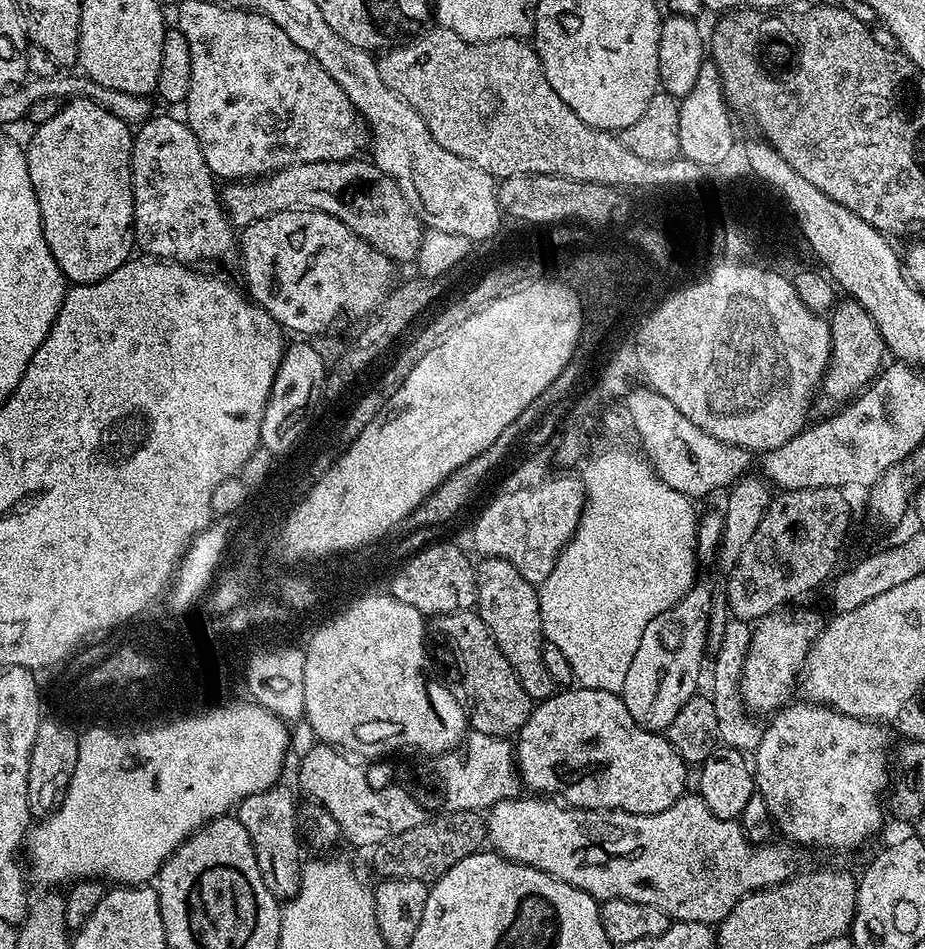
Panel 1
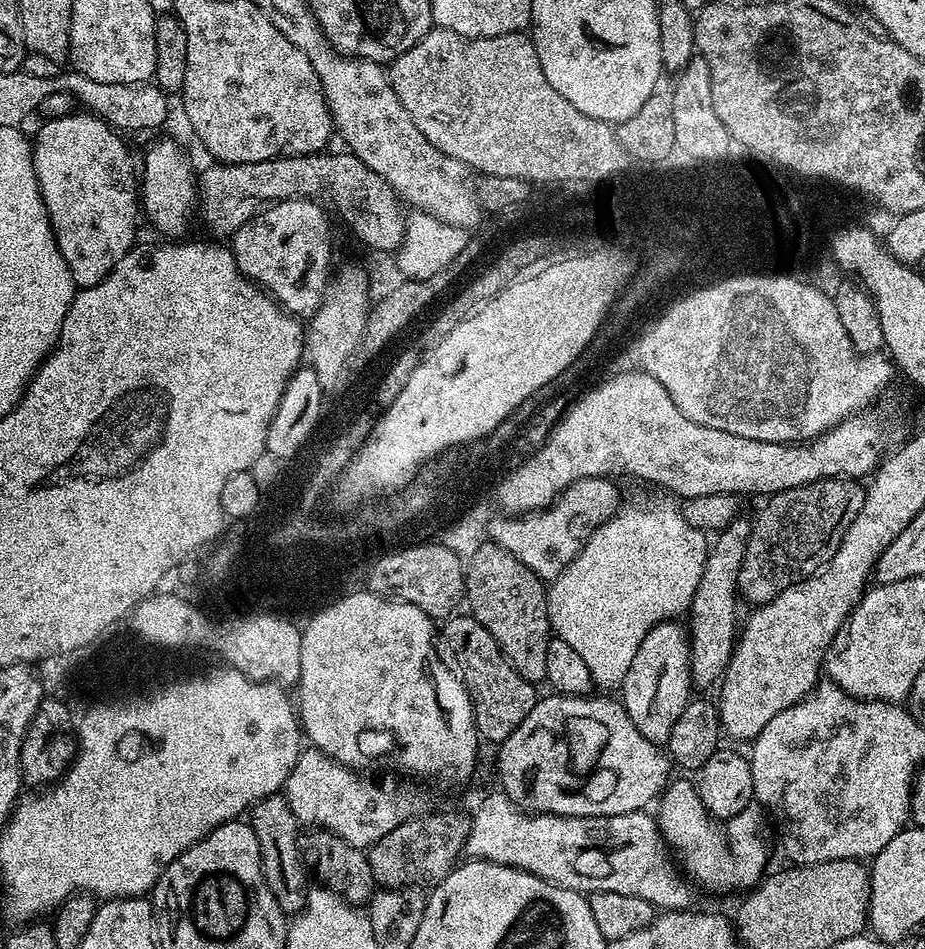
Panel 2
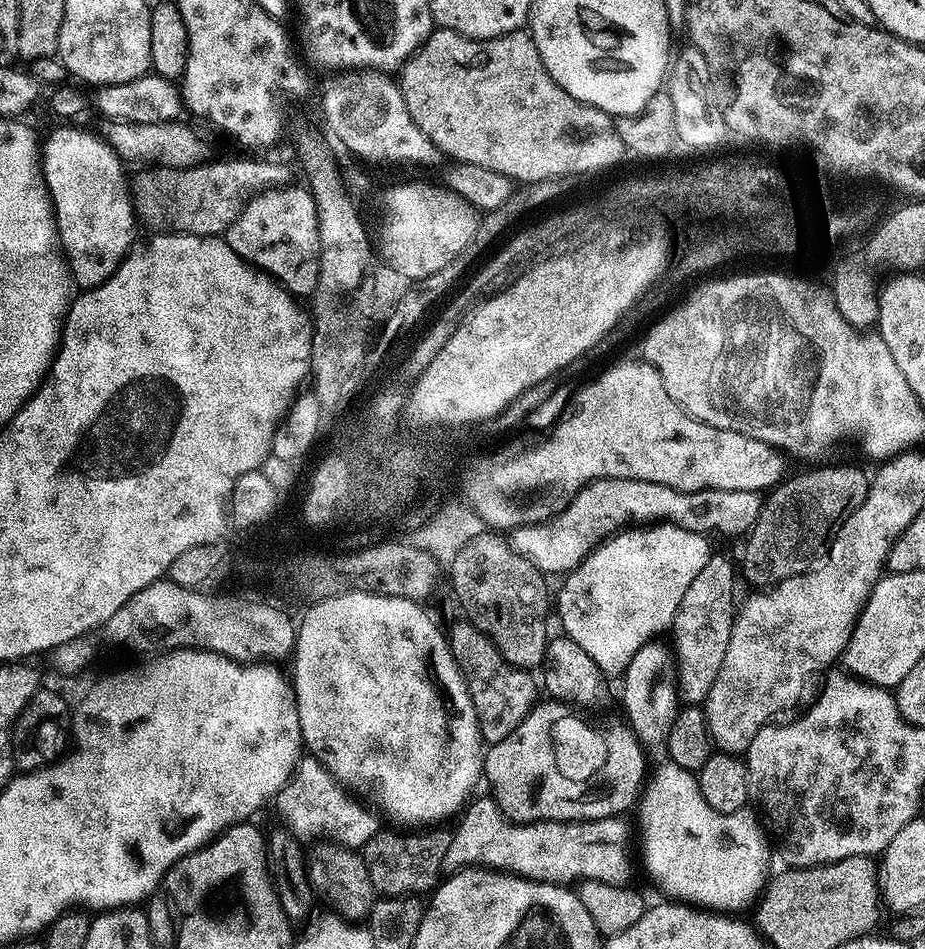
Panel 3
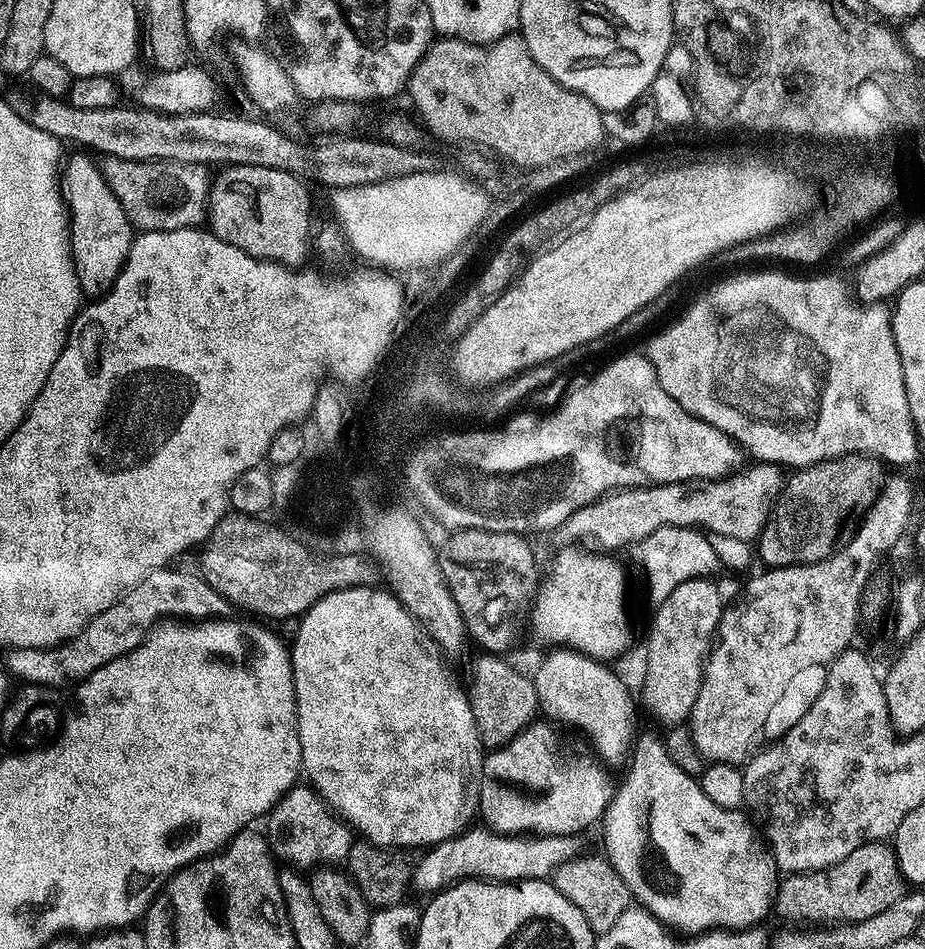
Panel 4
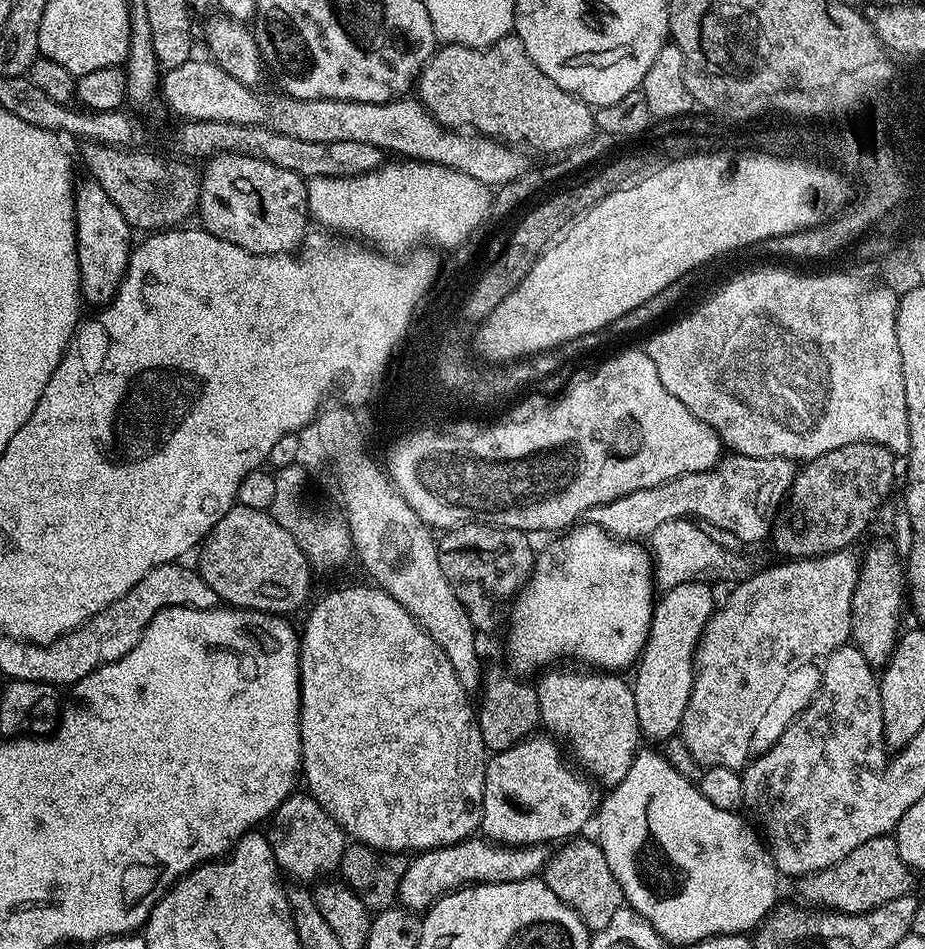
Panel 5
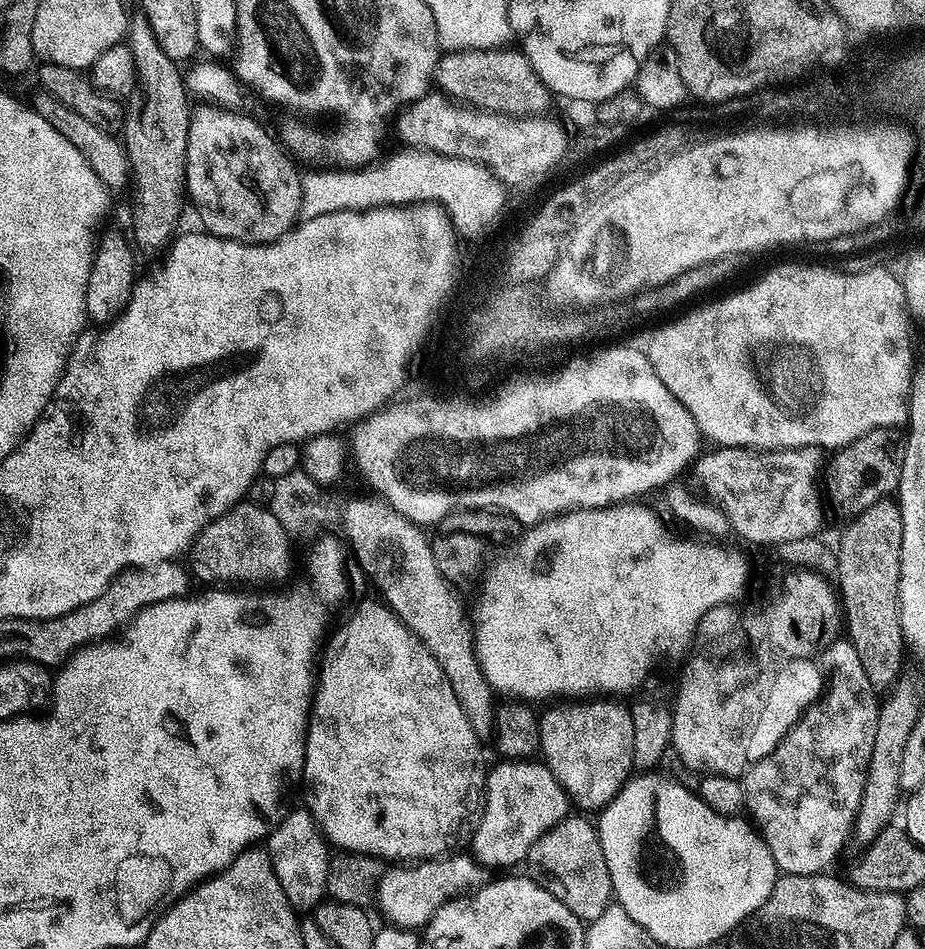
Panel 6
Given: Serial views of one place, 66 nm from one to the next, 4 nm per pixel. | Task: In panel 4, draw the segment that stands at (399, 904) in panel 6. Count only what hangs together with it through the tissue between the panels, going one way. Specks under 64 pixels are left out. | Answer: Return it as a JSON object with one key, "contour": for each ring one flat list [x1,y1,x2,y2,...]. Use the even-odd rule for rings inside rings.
{"contour":[[487,826,469,827,467,830,451,836,441,844,431,845,426,855,418,862,418,884,435,894,443,889,451,888,461,880,486,880,489,882,515,882,518,880,548,880,559,871,563,864,571,861,577,854,576,840,570,836,541,836,539,834,505,834,493,832]]}

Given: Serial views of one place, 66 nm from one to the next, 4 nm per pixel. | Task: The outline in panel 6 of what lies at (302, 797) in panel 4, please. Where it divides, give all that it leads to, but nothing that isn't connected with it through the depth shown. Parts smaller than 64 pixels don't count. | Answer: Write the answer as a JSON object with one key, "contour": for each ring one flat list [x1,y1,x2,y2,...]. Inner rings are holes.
{"contour":[[289,811,283,816,280,824,266,838,266,851,278,874,278,882,282,882,282,890,293,908,312,910,325,899,328,891,330,845,311,811,303,811]]}

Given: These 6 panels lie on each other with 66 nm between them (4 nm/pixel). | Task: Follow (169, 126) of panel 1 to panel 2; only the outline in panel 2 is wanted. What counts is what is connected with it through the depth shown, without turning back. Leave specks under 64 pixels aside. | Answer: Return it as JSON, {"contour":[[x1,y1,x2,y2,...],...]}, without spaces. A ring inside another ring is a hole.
{"contour":[[164,140,161,142,161,144,152,144,149,146,148,153,146,153,144,156,144,180,143,180,143,176,142,176,142,183,139,185,138,192,139,192,139,195,142,197,143,215,144,215,144,212,146,215,148,215,149,222,152,223,153,226,156,227,157,230,160,231,162,235,164,235,161,237,180,238,185,235,185,233,183,234,183,232,186,231,188,228,188,219,190,219,191,216,194,216,194,199,196,196,197,188,198,188,198,184,197,184,197,181,194,179,194,172,193,172,193,176,192,176,192,168,190,165,188,165,187,158,184,157,182,153,180,153,180,148,178,145,174,144,170,148,169,142]]}

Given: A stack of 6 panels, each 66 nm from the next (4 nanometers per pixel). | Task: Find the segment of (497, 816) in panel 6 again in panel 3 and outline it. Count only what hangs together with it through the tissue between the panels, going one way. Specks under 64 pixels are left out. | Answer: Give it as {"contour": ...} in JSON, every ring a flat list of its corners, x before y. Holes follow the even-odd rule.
{"contour":[[548,702,552,704,537,703,532,713,526,717,518,726,518,730,514,730,514,734,510,734,510,738,502,738,502,742,491,745,484,754,484,775,483,779,488,780,488,784,492,787,490,792,491,799,495,800,496,807,500,813,504,815,504,819,511,820,513,824,536,824,539,820,559,820,567,822,570,820,607,820,609,818,619,817,620,812,624,812,628,807,637,803,638,797,642,791,642,785,646,780,646,768,644,772,644,756,645,749,641,748,639,740,631,728,623,723,612,724,608,729,595,728,592,724,587,724,580,716,572,716,573,709,564,702]]}

